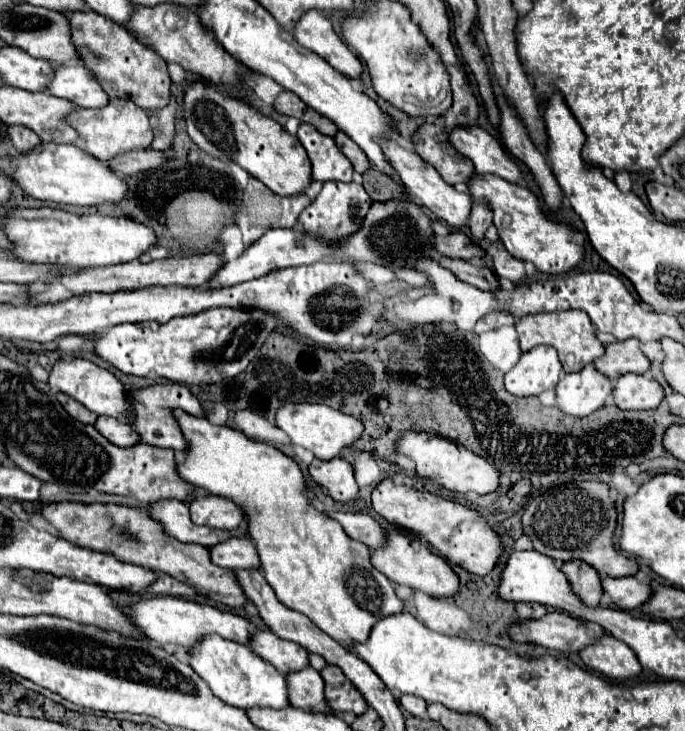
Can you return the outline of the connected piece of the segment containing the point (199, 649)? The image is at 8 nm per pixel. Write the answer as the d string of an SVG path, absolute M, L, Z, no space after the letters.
M204 635L204 639L188 649L188 655L188 665L196 671L198 677L202 677L210 685L212 693L224 703L240 709L248 709L254 705L276 709L288 707L284 675L278 673L270 663L260 659L256 653L252 653L250 647L222 639L220 635Z

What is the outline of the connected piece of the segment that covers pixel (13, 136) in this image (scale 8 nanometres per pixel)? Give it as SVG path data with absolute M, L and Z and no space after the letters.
M12 125L12 127L6 129L6 133L8 133L10 141L14 143L16 151L28 151L28 147L34 147L36 143L42 143L38 139L38 135L24 125Z

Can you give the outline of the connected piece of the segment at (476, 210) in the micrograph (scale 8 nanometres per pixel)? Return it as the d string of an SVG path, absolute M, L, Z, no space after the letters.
M476 203L476 205L472 207L468 225L470 225L470 231L472 231L472 239L474 239L474 241L484 239L486 229L492 225L492 211L488 211L488 207L484 207L482 203Z

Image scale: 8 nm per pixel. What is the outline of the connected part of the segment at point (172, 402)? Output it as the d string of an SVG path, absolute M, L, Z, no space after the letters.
M168 383L168 385L152 385L148 389L140 389L136 391L136 423L132 427L140 433L144 443L154 445L154 447L168 447L168 449L184 453L188 449L188 443L180 431L180 425L176 423L174 409L182 409L188 415L204 417L204 409L200 401L184 385Z

